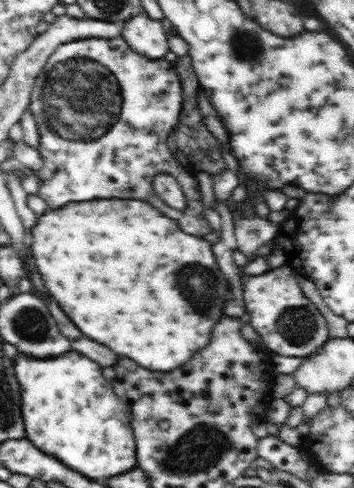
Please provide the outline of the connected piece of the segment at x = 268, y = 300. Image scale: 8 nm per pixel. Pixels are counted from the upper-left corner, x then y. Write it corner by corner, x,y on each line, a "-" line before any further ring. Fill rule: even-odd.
288,264
281,268
264,272
264,274
248,276
244,279
245,310
250,315
249,324
261,336
263,344
270,352
280,356
299,356
307,358
315,353
331,336
333,330
328,326
324,315
312,301
306,299
295,279
296,271

